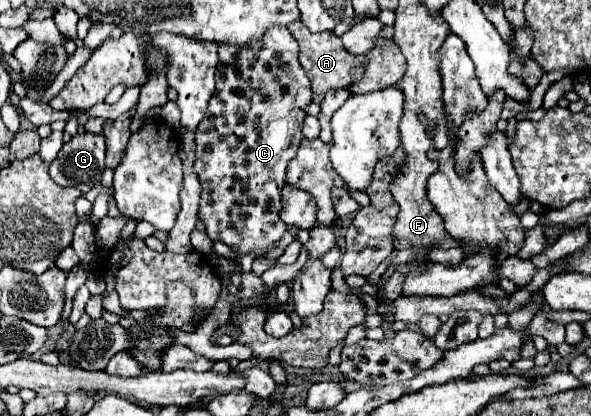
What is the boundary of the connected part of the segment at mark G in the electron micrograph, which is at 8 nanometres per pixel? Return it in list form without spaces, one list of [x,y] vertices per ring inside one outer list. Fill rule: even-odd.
[[[76,134],[66,142],[58,158],[50,164],[50,176],[60,186],[74,186],[82,194],[100,184],[104,172],[104,136],[102,134]]]

